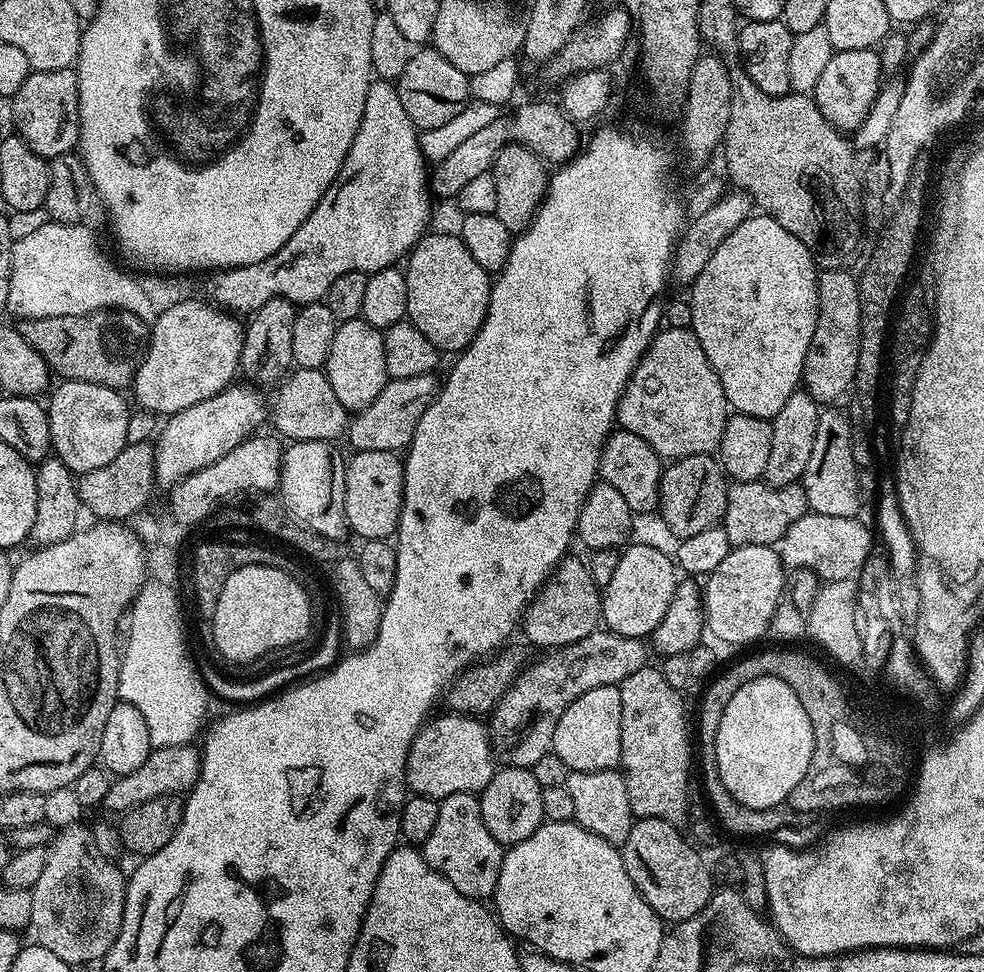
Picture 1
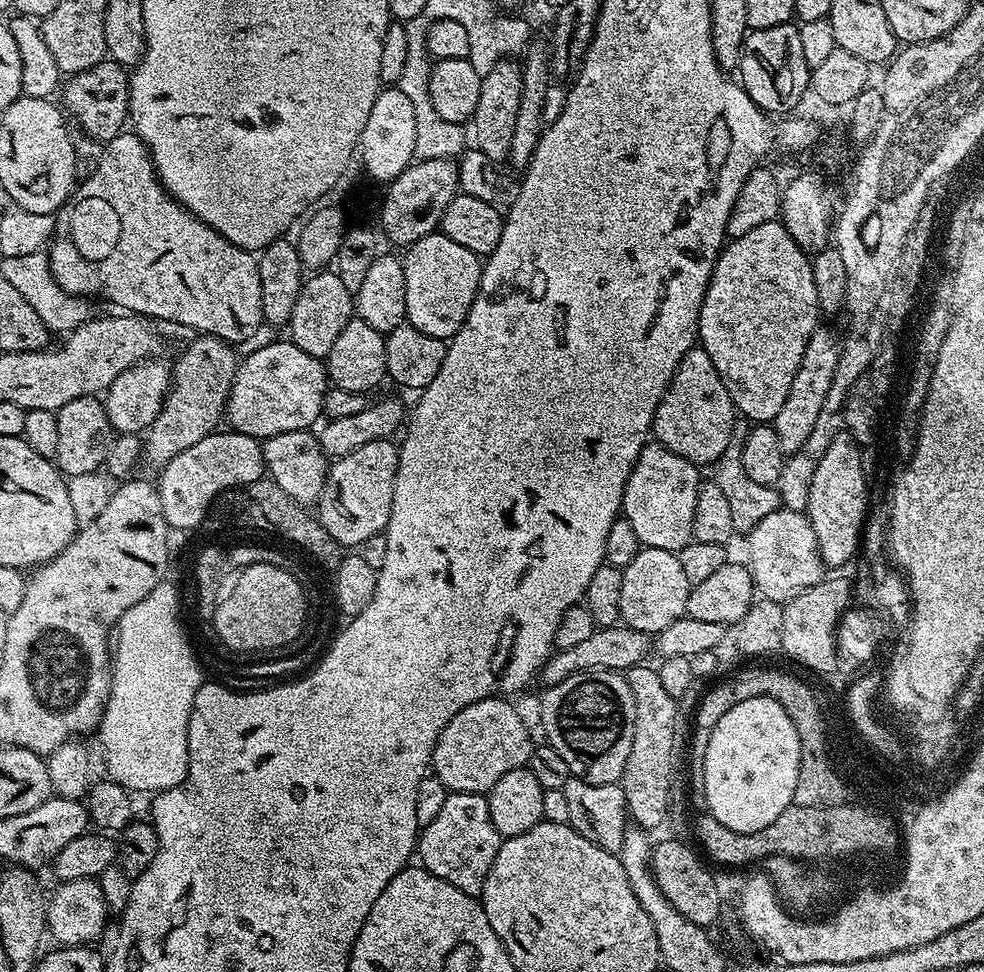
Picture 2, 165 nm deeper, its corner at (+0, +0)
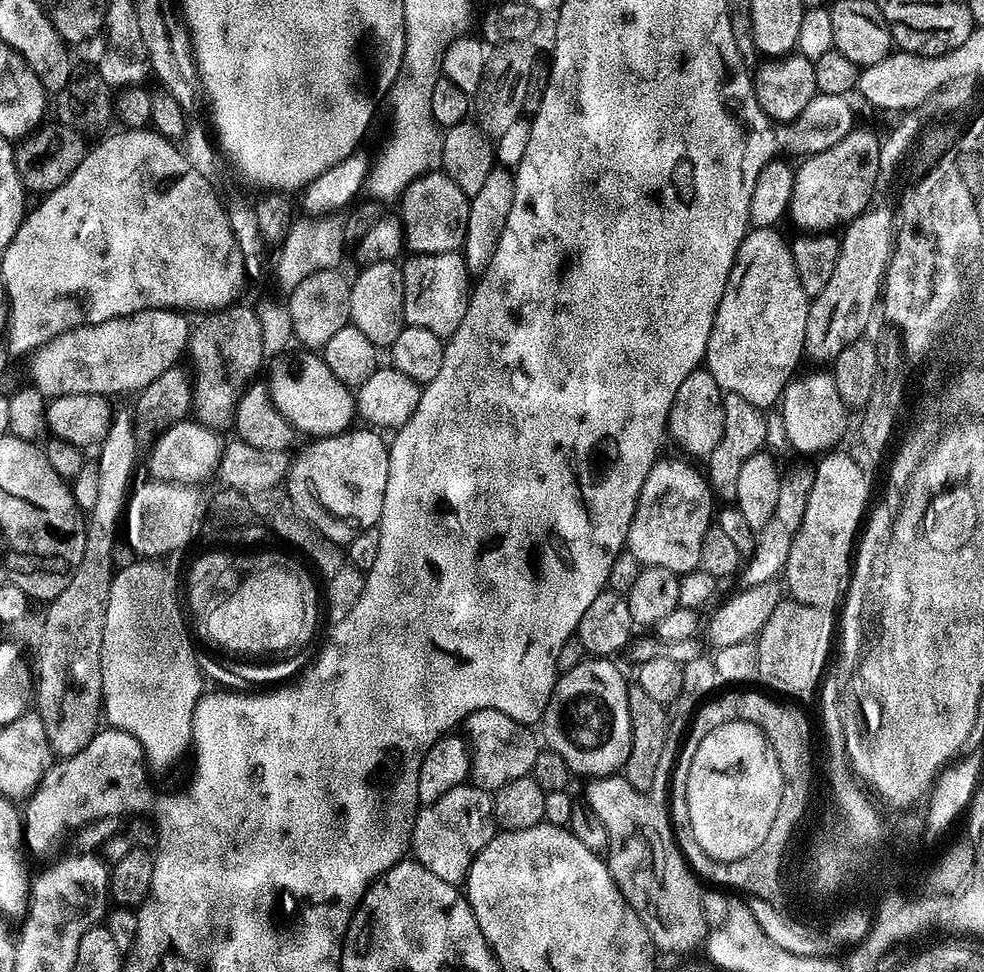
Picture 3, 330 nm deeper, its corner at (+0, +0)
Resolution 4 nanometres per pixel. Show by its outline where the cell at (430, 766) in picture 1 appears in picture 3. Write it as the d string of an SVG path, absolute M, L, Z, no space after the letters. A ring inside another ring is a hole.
M487 708L471 712L462 728L472 754L470 780L476 787L495 793L496 789L531 773L538 751L531 727L520 724L498 710Z

